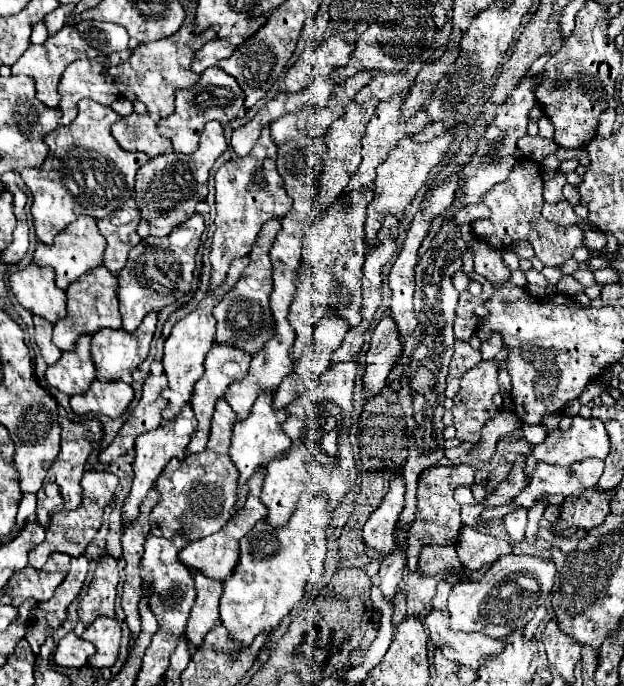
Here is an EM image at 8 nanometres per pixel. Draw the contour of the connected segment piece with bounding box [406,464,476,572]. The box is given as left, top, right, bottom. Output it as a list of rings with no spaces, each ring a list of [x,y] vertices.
[[[452,464],[452,466],[432,466],[424,470],[418,478],[418,518],[410,526],[410,540],[408,540],[408,570],[418,570],[420,550],[424,546],[454,546],[458,542],[460,530],[464,522],[460,520],[460,504],[454,500],[456,486],[472,486],[474,484],[476,468],[470,464]]]

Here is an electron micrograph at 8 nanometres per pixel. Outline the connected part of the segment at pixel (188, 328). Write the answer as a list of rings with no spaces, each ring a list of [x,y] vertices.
[[[240,258],[234,260],[230,264],[228,276],[224,280],[224,284],[212,288],[204,300],[198,304],[198,308],[194,312],[190,312],[186,318],[182,318],[174,328],[172,334],[168,336],[168,340],[164,342],[164,358],[162,358],[162,366],[164,366],[164,374],[168,378],[168,388],[162,390],[162,398],[166,398],[170,404],[166,406],[162,420],[172,420],[176,414],[180,414],[180,410],[190,402],[192,394],[194,394],[194,384],[198,382],[198,378],[204,374],[204,358],[208,354],[208,350],[214,344],[214,334],[216,334],[216,320],[212,316],[214,306],[224,298],[224,294],[228,290],[232,290],[232,286],[238,282],[242,270],[248,266],[248,258]]]

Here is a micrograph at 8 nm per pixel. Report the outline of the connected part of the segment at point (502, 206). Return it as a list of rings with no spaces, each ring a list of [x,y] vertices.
[[[516,164],[510,172],[508,180],[496,184],[486,196],[484,204],[492,210],[488,220],[476,220],[472,224],[474,234],[494,248],[506,248],[518,240],[526,240],[532,244],[536,256],[546,266],[562,266],[568,258],[572,258],[572,250],[576,246],[584,246],[582,228],[562,228],[558,224],[548,222],[542,216],[542,174],[538,164]]]

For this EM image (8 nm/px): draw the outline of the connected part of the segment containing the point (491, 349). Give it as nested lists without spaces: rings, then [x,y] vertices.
[[[492,336],[490,340],[486,340],[486,342],[482,344],[482,348],[480,348],[480,352],[482,352],[482,360],[494,360],[494,356],[502,350],[500,346],[502,346],[502,342],[500,342],[498,336]]]

